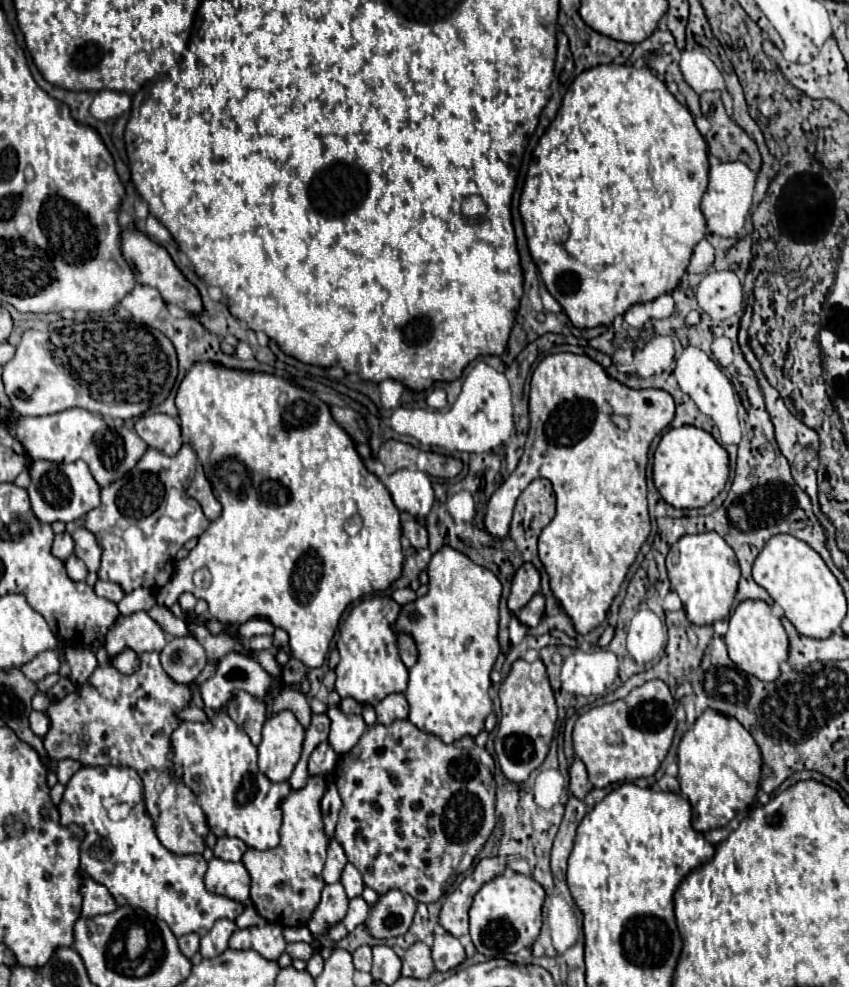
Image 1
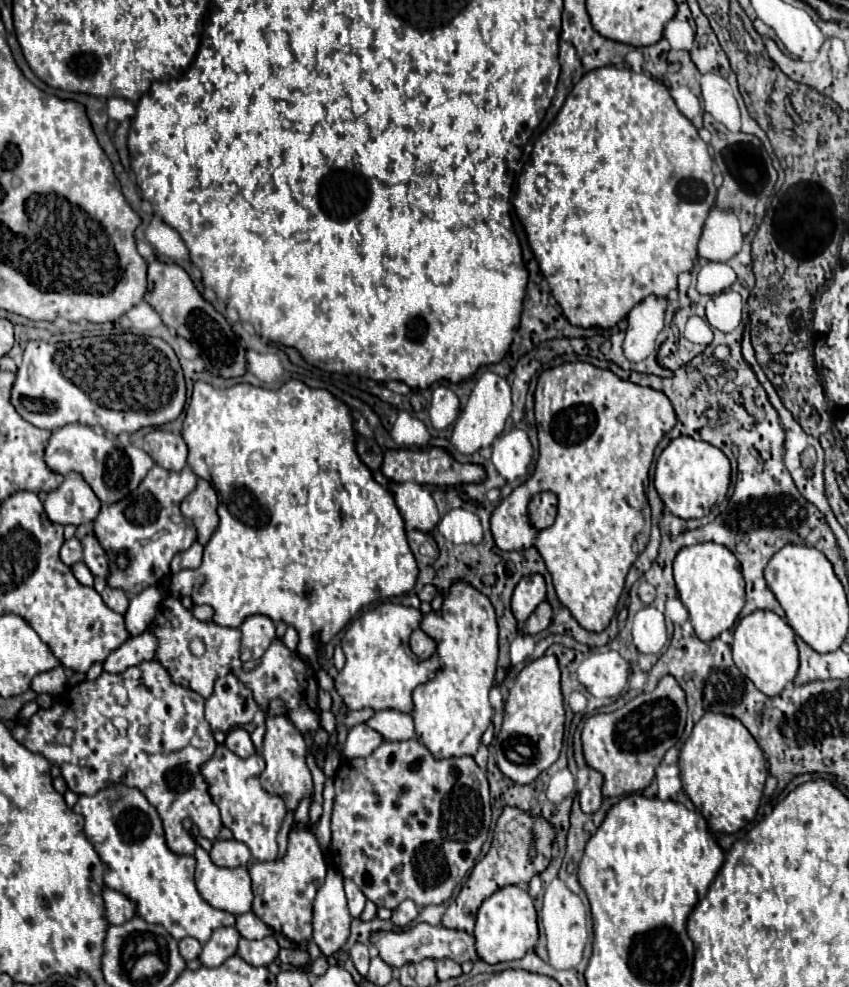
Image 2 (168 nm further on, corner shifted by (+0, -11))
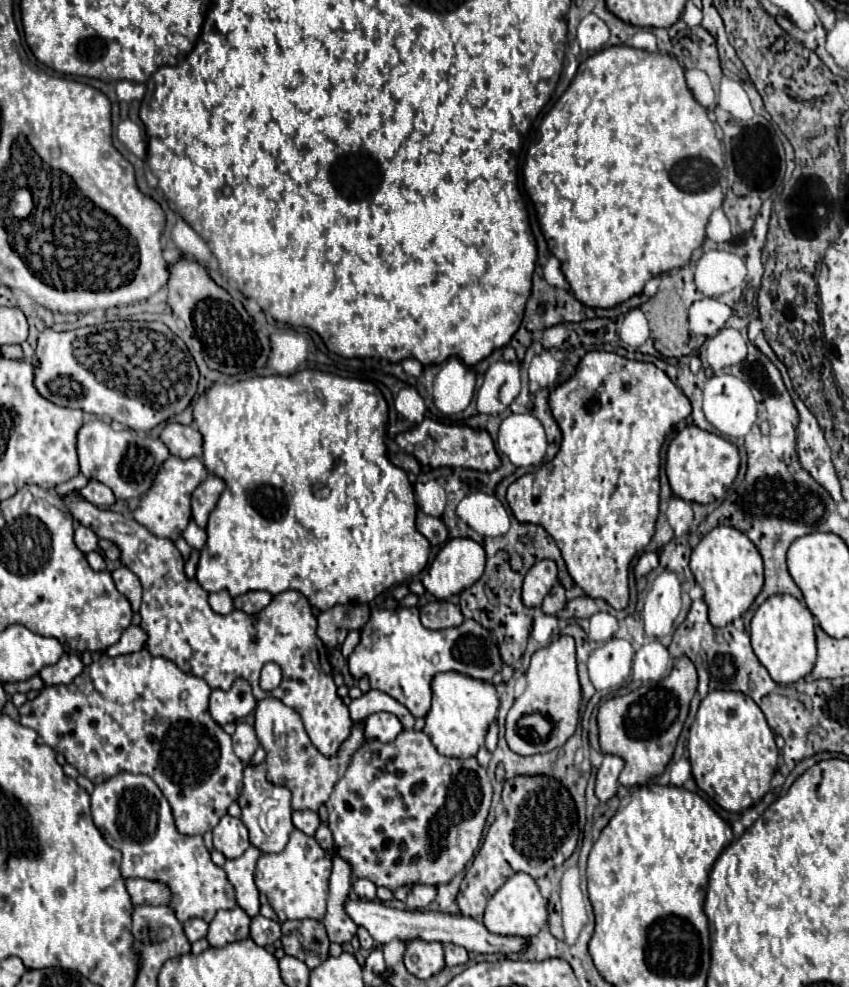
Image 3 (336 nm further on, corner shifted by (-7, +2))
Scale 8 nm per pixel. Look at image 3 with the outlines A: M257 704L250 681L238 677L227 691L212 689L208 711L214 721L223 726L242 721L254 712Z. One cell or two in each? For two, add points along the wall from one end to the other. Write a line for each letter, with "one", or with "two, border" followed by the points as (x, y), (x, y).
A: one

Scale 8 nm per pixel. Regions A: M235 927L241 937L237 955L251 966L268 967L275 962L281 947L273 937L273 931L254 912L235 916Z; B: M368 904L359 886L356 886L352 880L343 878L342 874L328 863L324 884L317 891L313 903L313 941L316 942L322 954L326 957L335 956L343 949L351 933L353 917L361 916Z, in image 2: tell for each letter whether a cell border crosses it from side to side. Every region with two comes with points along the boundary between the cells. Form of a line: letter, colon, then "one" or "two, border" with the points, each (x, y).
A: two, border (272, 935), (266, 935), (259, 939), (241, 937)
B: two, border (345, 879), (343, 887), (346, 905), (353, 916)

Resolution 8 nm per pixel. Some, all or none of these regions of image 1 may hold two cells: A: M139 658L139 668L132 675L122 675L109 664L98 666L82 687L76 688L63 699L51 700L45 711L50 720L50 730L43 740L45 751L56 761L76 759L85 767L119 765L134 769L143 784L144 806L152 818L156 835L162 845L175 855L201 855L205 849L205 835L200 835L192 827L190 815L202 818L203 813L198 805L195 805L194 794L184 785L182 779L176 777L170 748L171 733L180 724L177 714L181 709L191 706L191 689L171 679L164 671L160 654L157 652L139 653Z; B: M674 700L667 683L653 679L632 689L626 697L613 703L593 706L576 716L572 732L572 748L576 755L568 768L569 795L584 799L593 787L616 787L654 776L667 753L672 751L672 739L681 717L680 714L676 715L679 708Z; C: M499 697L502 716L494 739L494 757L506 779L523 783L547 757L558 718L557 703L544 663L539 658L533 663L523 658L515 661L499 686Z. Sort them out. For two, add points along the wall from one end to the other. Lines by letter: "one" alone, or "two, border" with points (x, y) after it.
A: one
B: two, border (575, 758), (585, 767), (587, 779), (591, 787)
C: one

